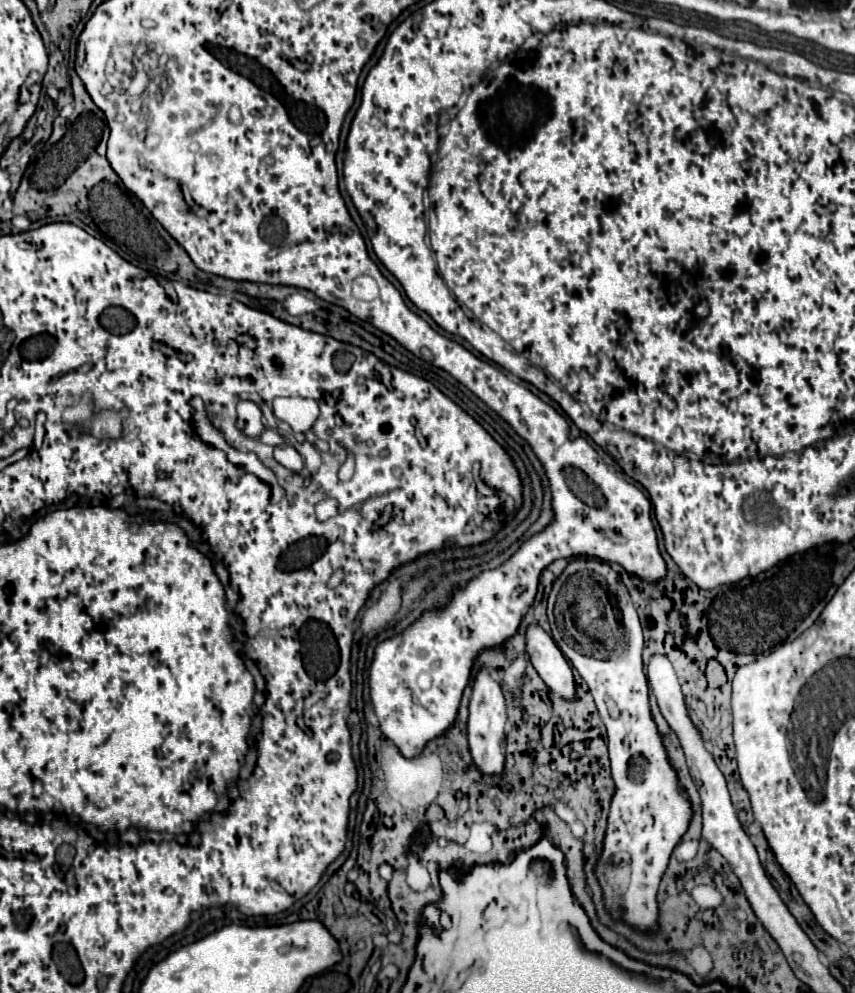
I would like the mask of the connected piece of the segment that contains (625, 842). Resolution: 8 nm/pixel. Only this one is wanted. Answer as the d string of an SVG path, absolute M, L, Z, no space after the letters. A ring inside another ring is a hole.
M588 557L572 558L553 584L547 599L546 613L554 641L566 656L566 660L578 670L582 680L588 684L590 694L594 696L594 702L598 706L600 718L608 730L608 748L610 748L612 778L616 782L616 792L608 816L604 852L596 866L596 874L604 890L606 908L616 920L620 918L640 930L656 930L658 884L668 866L674 846L680 842L690 824L692 808L688 798L678 788L676 772L668 764L660 734L650 714L648 678L644 674L644 664L642 664L642 648L644 648L642 626L626 586L618 582L618 574L608 563ZM583 570L594 571L604 576L609 591L615 593L618 598L621 621L626 630L626 650L622 656L612 656L610 660L588 658L578 654L562 640L555 624L555 602L567 578Z

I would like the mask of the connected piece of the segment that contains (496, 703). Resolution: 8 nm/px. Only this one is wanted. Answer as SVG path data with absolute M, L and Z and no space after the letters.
M480 668L474 678L468 718L468 742L476 768L488 776L504 770L504 726L506 726L506 700L500 682L490 676L488 668Z

